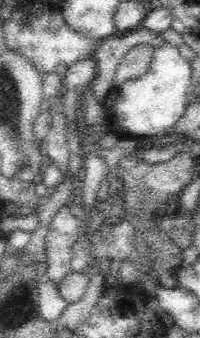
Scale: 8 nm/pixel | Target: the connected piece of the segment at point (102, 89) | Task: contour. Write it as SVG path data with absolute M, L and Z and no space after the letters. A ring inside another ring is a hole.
M145 27L128 30L126 34L117 34L97 42L92 57L96 62L96 75L88 86L98 102L102 103L111 90L114 89L113 77L118 65L127 54L137 49L149 48L159 41L160 33L152 33Z

